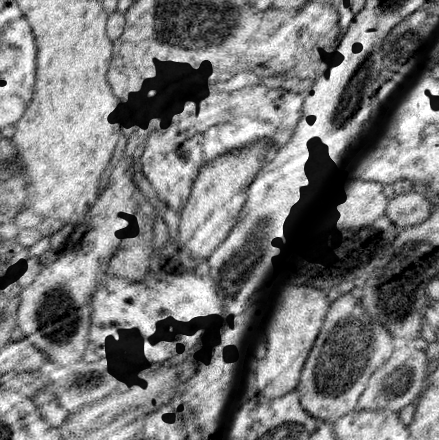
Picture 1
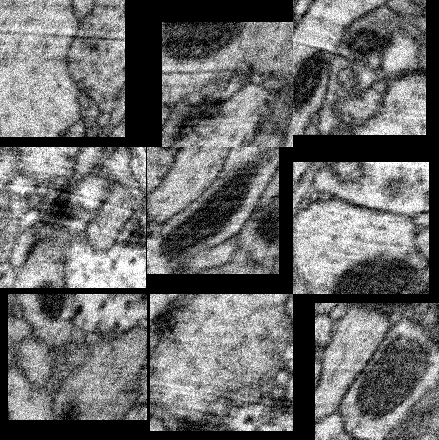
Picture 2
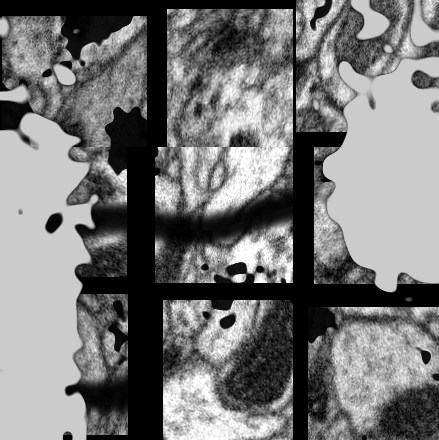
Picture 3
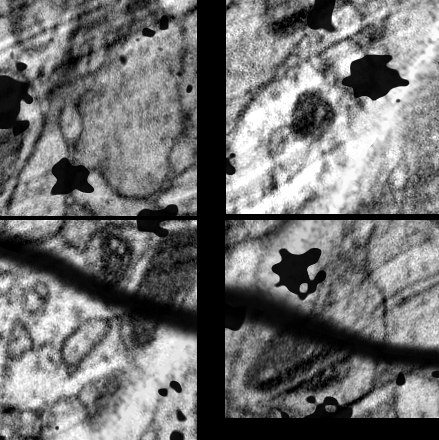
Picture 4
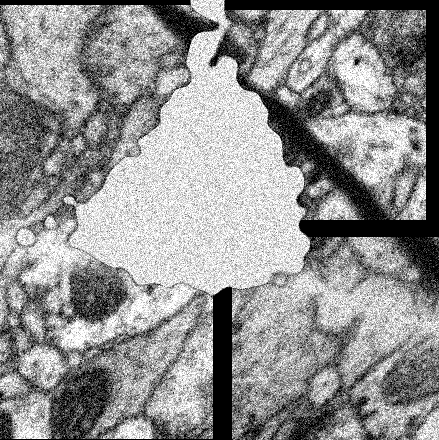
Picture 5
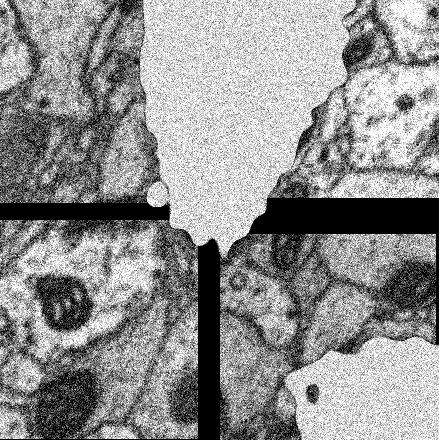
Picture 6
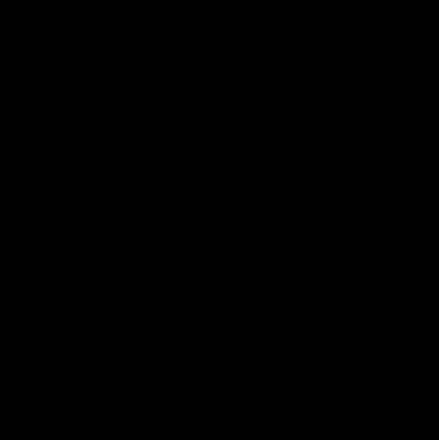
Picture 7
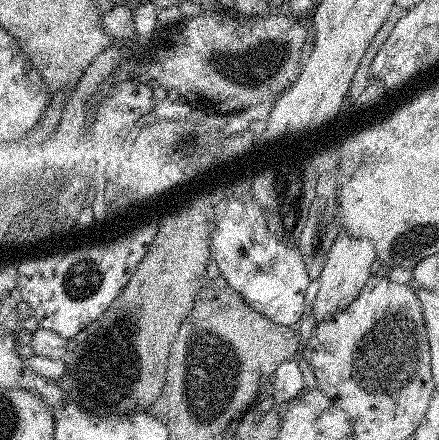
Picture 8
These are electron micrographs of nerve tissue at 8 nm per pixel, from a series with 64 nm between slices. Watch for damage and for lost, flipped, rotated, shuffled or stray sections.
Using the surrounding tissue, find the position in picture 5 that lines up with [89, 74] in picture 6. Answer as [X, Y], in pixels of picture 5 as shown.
[79, 63]

